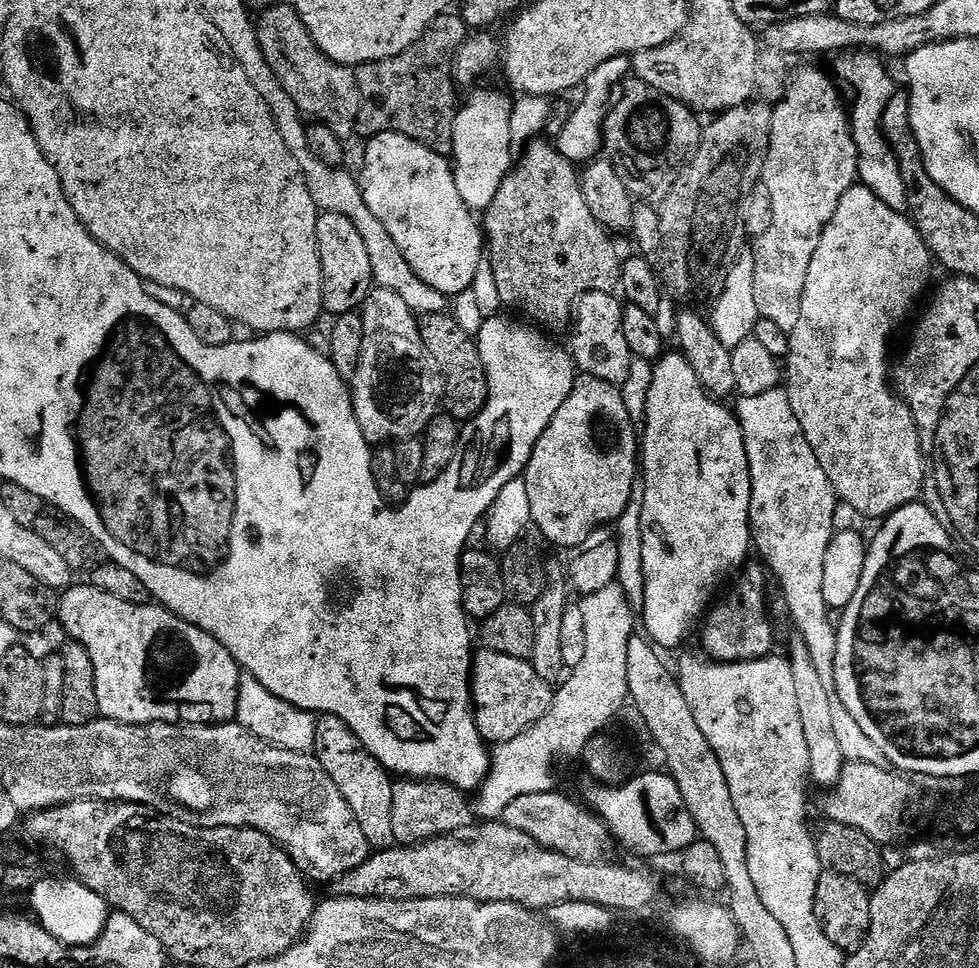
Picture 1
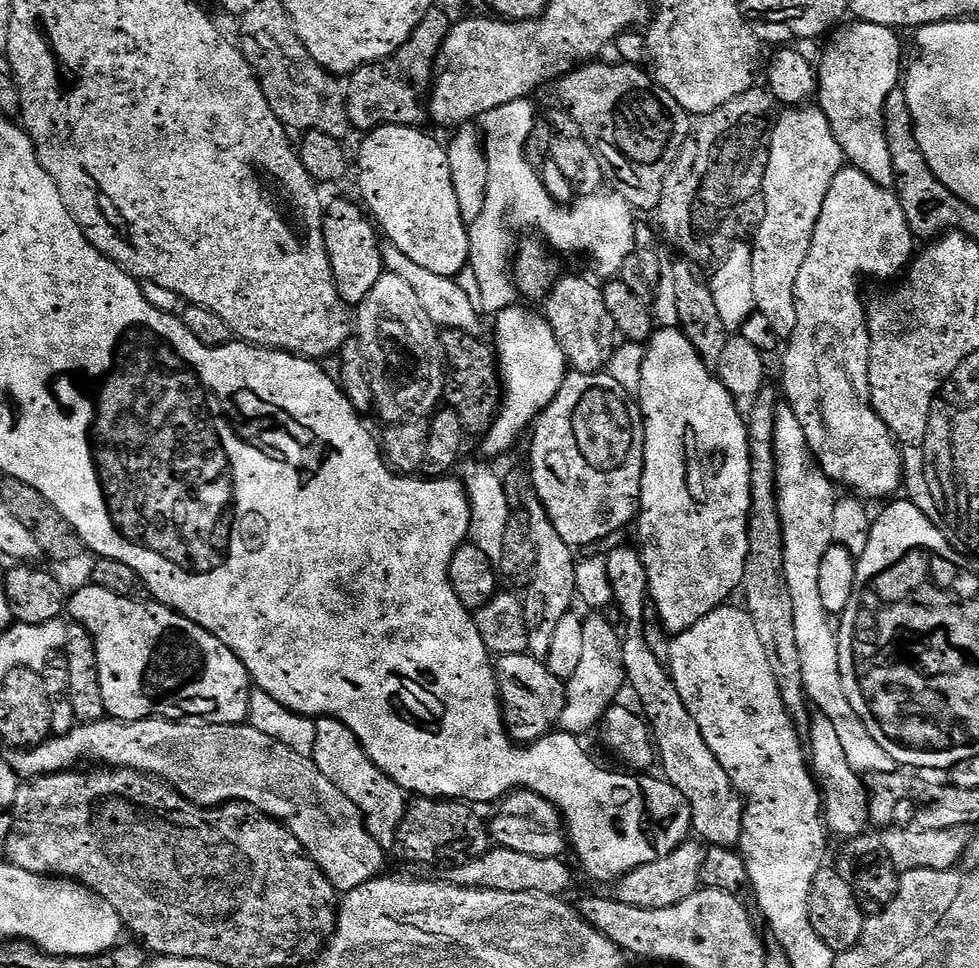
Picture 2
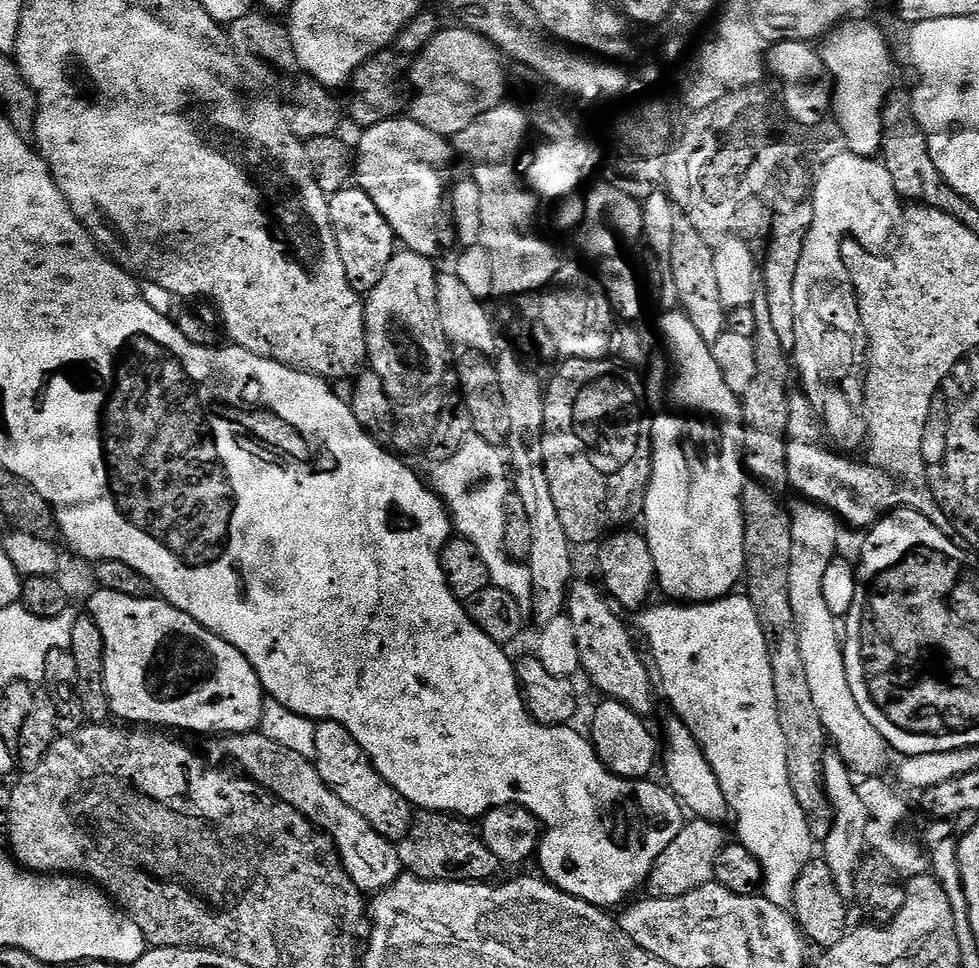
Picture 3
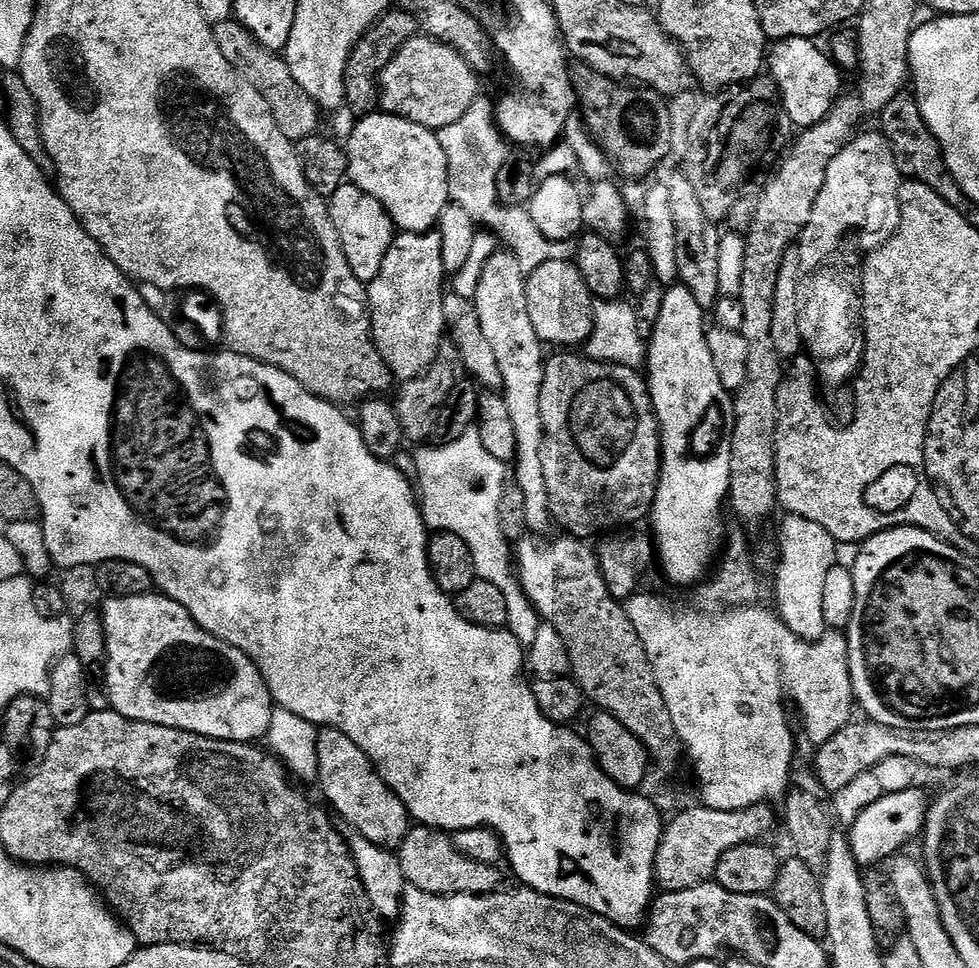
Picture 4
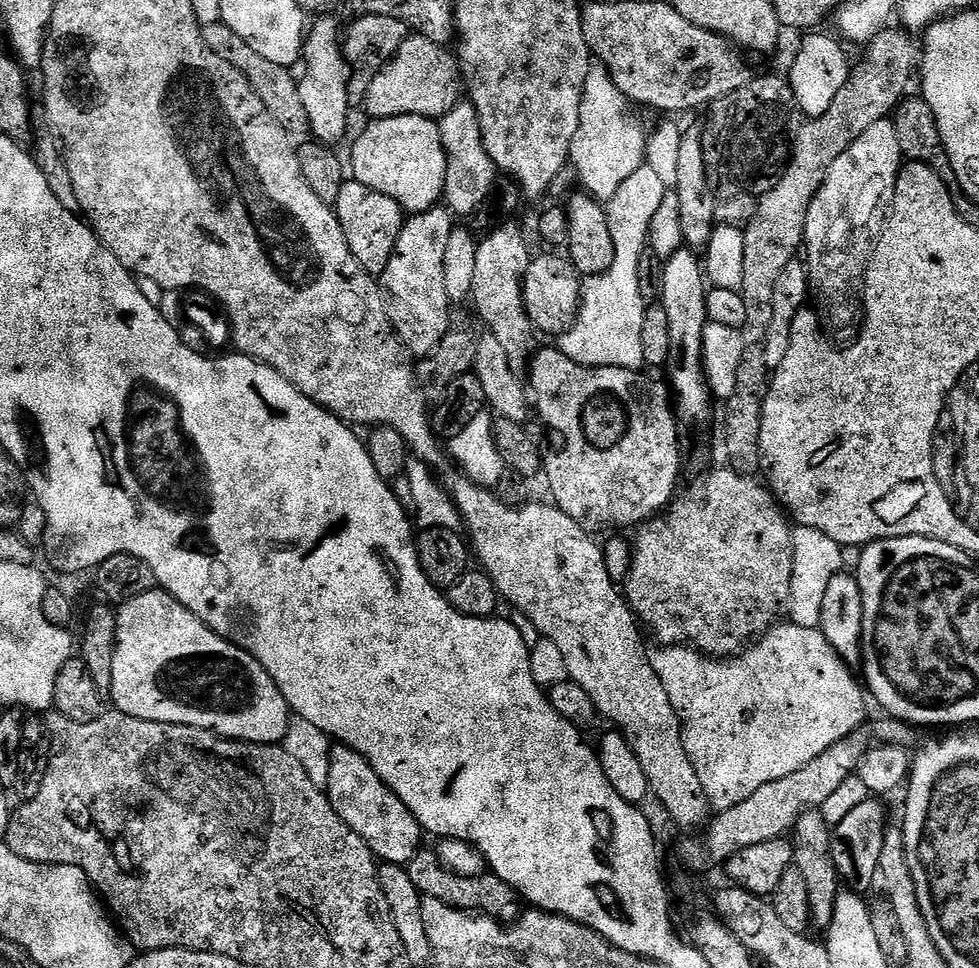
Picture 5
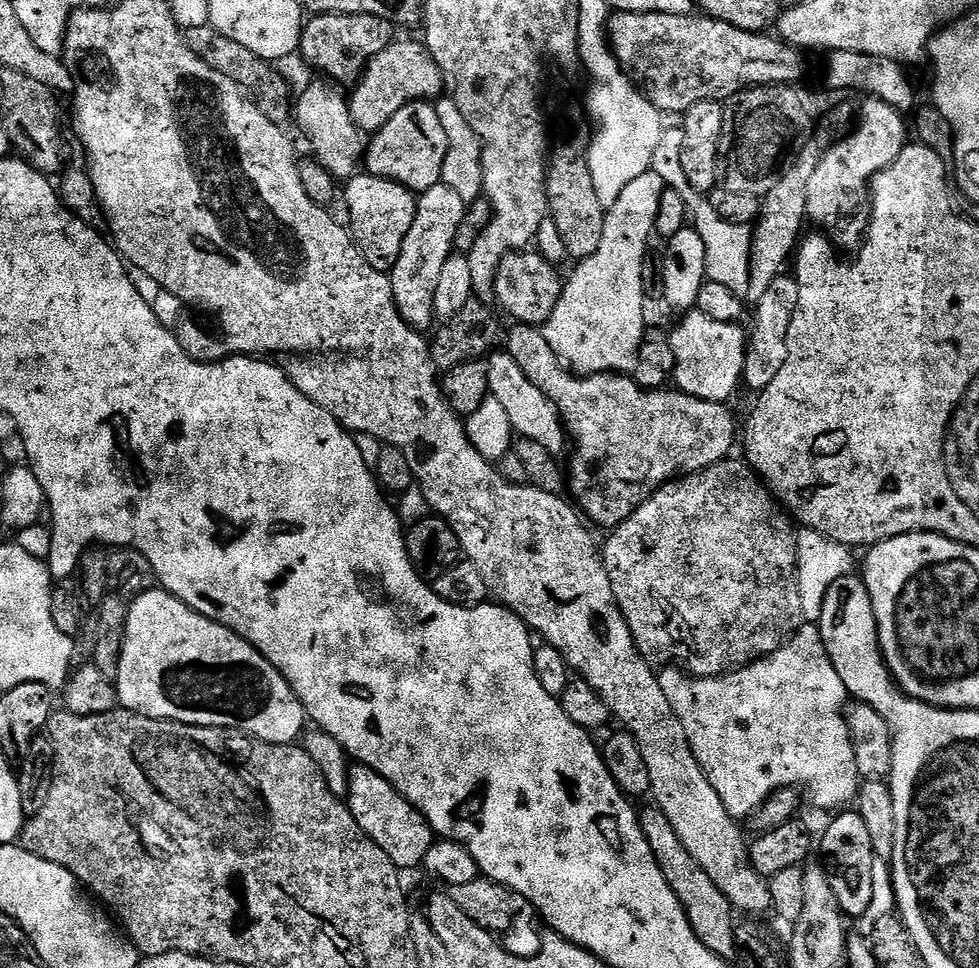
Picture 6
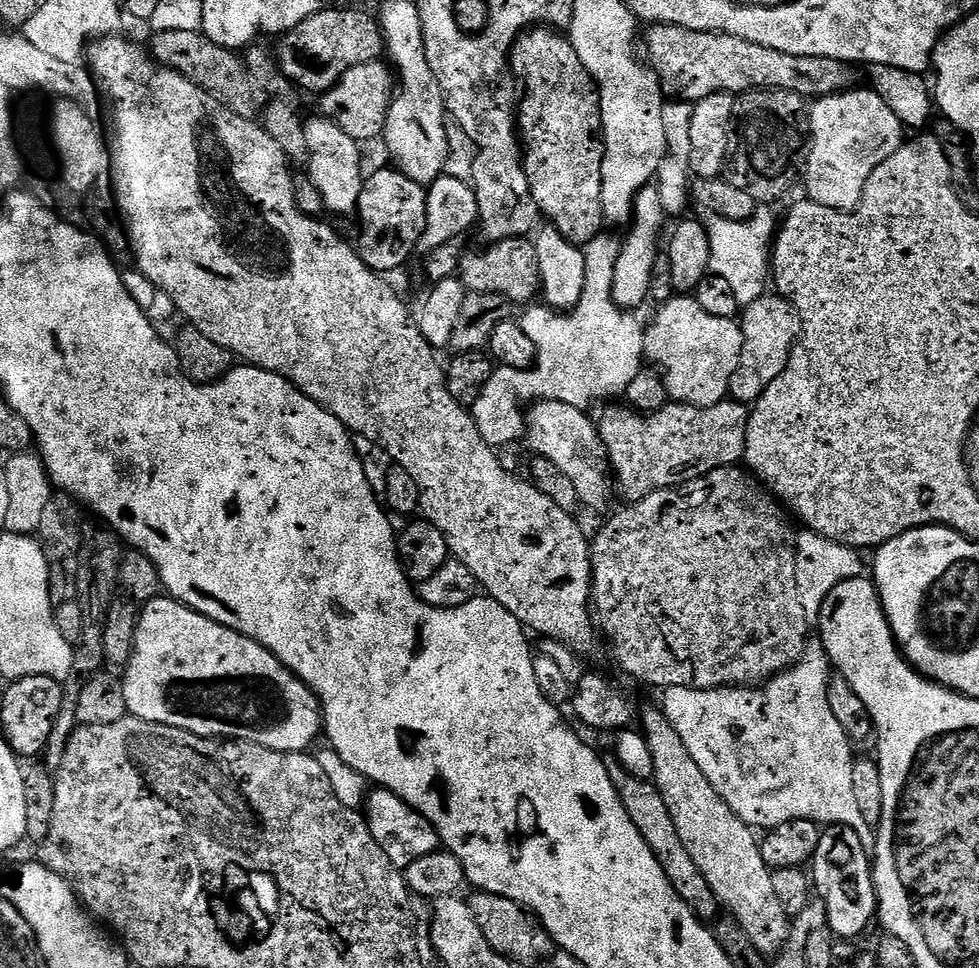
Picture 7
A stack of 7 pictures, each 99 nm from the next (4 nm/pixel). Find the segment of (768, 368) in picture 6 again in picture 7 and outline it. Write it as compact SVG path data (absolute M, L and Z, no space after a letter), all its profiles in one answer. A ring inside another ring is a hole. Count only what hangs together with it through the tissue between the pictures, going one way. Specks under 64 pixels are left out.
M779 294L759 296L757 300L746 305L742 312L743 316L742 358L739 370L734 374L734 378L730 378L728 396L751 406L764 393L766 386L770 386L770 382L774 382L774 378L778 378L778 374L786 370L792 357L792 350L801 335L802 325L799 312L792 307L790 301Z

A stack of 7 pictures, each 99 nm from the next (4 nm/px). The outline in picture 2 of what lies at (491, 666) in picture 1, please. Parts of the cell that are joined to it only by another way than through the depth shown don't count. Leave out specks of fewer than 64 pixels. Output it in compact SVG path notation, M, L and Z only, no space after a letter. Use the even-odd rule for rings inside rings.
M528 652L501 656L495 661L494 667L496 680L500 683L500 702L508 735L520 746L527 746L533 740L549 735L550 729L558 725L567 704L565 681L550 674L547 663Z

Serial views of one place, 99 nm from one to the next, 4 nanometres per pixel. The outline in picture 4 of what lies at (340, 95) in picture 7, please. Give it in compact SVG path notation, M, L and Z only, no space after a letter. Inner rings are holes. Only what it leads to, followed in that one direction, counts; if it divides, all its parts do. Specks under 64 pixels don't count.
M418 34L407 40L380 72L379 107L390 116L401 116L410 122L418 122L418 126L439 130L458 122L458 118L474 106L482 94L480 81L481 77L458 50L427 34Z

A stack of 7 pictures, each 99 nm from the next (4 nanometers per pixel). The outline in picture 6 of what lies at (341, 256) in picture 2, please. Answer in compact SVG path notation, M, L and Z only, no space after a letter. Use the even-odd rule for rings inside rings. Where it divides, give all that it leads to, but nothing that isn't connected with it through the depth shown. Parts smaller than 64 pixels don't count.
M357 174L347 181L345 190L342 192L342 200L344 196L344 204L348 207L348 220L346 219L347 227L350 229L352 241L358 246L358 250L366 258L366 262L370 262L370 266L374 266L374 270L388 274L391 273L392 267L398 262L398 254L402 254L402 242L406 242L406 234L410 234L410 226L414 226L414 214L416 213L416 201L418 199L417 193L411 192L406 186L402 186L398 182L388 180L384 176L373 176L371 174Z

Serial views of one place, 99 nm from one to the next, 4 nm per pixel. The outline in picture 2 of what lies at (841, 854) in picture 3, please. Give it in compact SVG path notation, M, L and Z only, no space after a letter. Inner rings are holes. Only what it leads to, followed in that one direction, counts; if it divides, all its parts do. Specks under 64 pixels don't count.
M819 714L813 715L806 729L806 742L812 746L810 771L818 781L822 793L822 815L829 833L833 837L844 836L843 838L865 835L867 828L864 827L869 827L870 824L868 791L861 773L852 769L846 753L842 751L842 741L834 730L834 722Z

